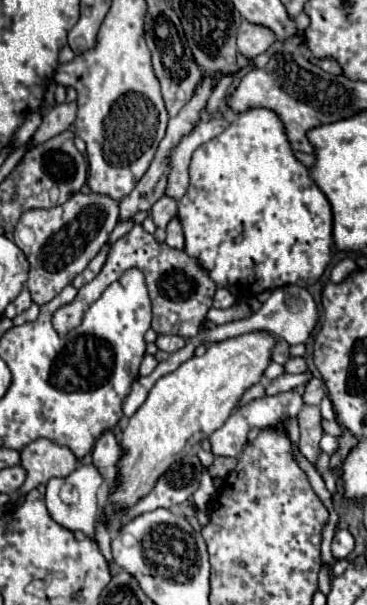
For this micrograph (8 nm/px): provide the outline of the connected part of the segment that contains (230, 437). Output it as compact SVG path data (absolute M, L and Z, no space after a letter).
M287 391L287 393L275 395L275 397L263 397L263 399L251 401L249 405L233 411L233 415L223 423L223 427L219 427L217 431L213 431L213 435L209 437L209 441L211 441L211 453L213 455L223 455L223 457L239 457L241 451L243 451L243 447L245 447L247 433L251 429L265 429L265 427L277 425L283 419L295 417L303 409L303 405L305 403L303 403L303 399L301 399L301 395L297 391Z

